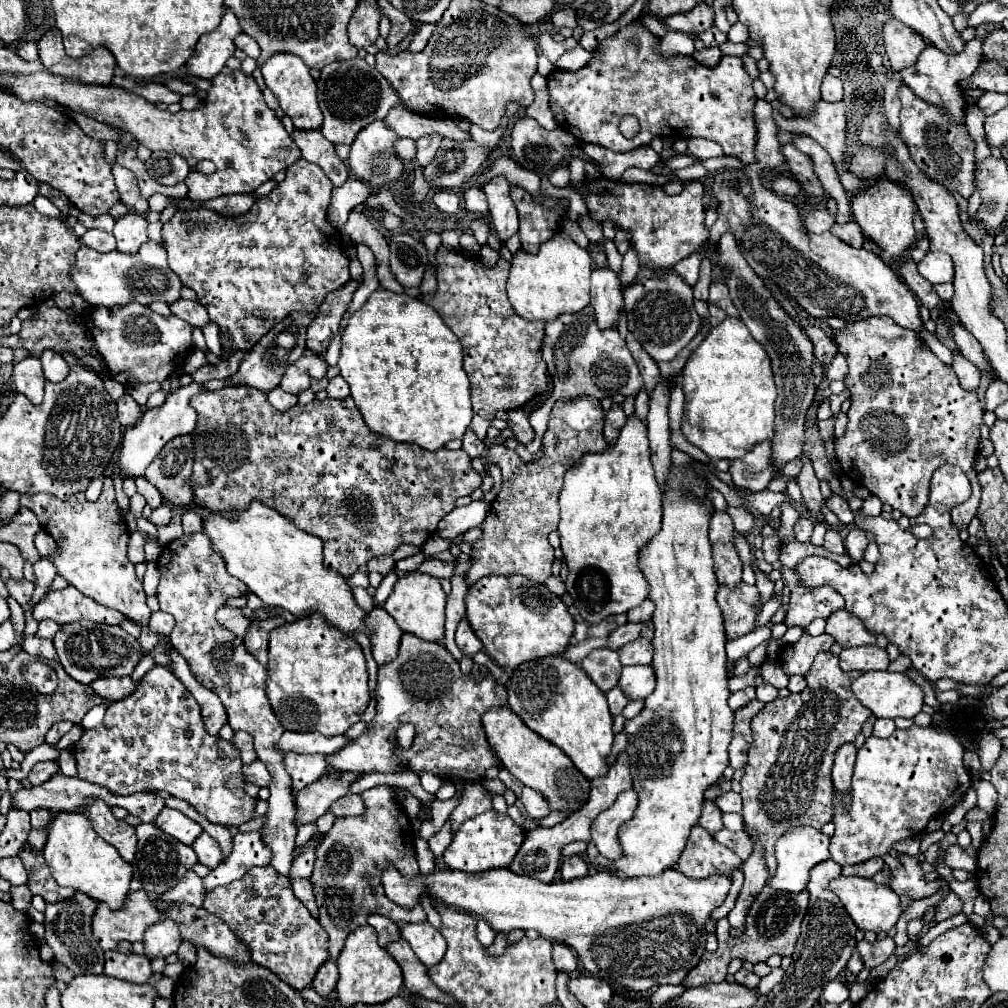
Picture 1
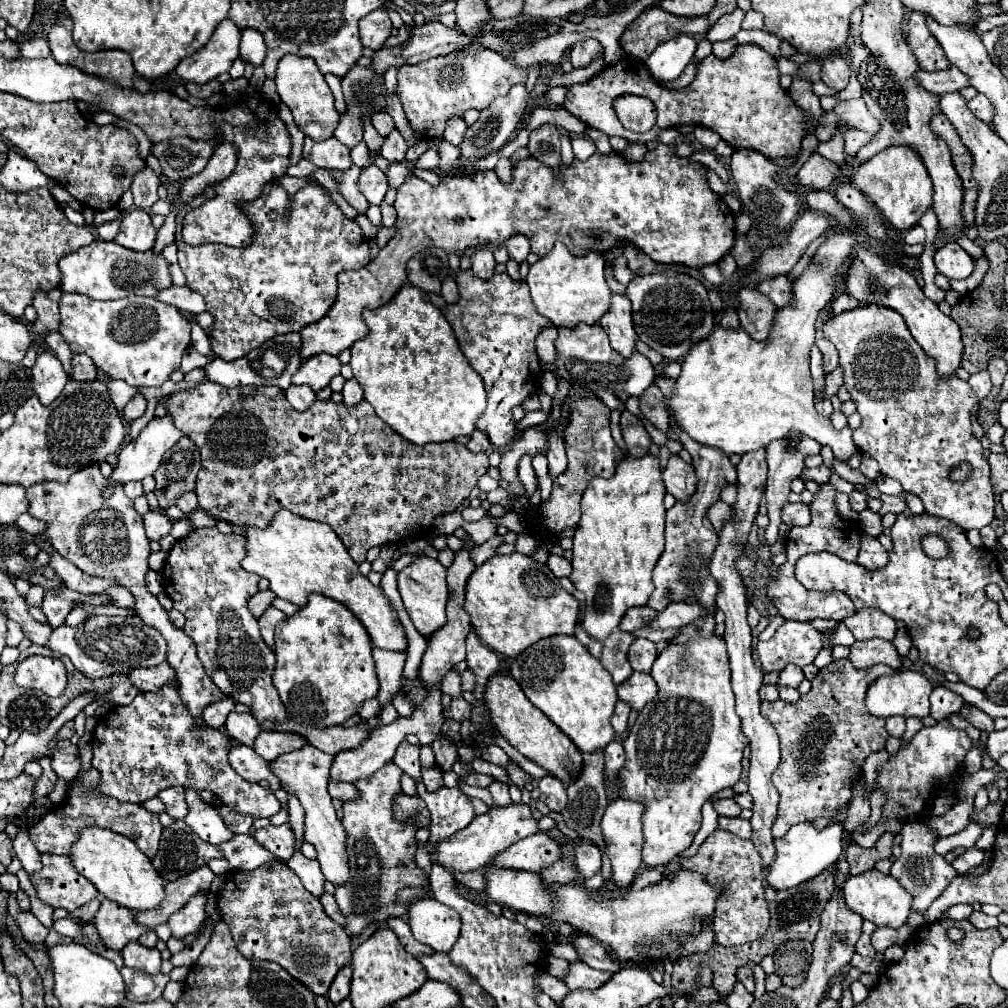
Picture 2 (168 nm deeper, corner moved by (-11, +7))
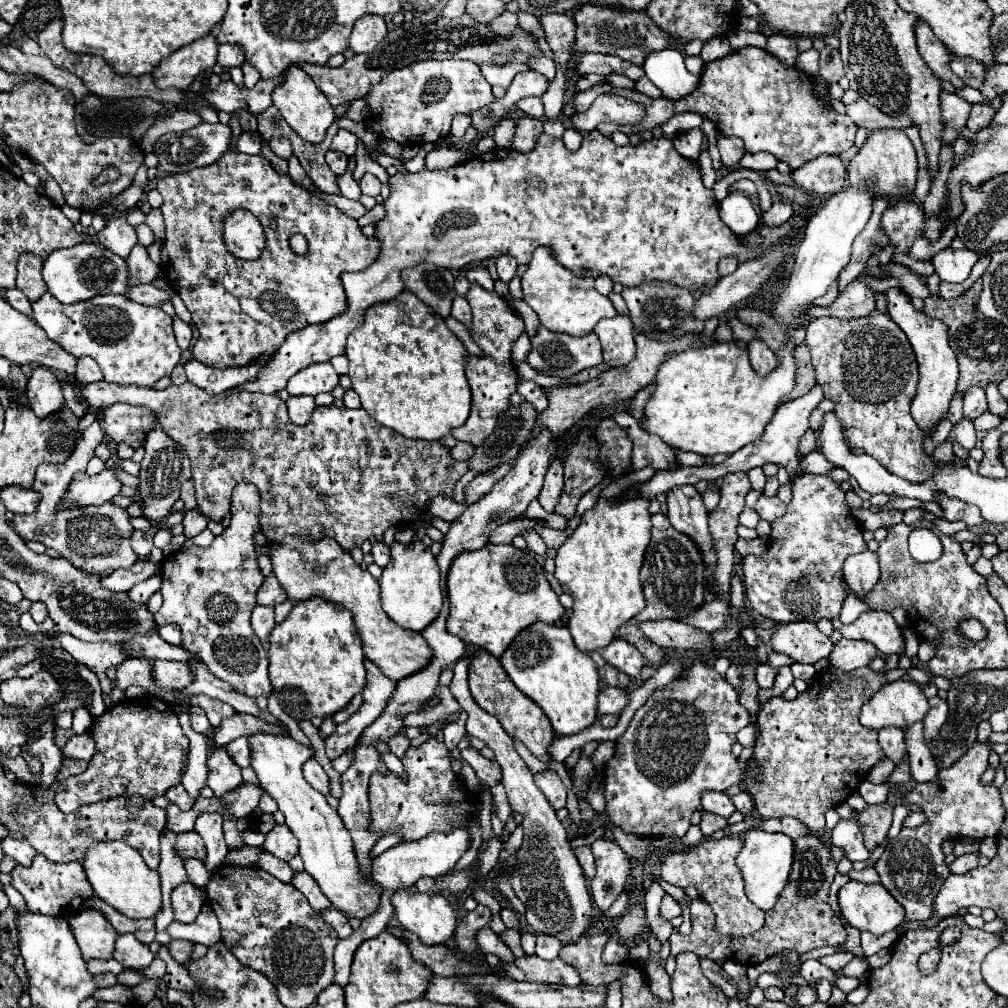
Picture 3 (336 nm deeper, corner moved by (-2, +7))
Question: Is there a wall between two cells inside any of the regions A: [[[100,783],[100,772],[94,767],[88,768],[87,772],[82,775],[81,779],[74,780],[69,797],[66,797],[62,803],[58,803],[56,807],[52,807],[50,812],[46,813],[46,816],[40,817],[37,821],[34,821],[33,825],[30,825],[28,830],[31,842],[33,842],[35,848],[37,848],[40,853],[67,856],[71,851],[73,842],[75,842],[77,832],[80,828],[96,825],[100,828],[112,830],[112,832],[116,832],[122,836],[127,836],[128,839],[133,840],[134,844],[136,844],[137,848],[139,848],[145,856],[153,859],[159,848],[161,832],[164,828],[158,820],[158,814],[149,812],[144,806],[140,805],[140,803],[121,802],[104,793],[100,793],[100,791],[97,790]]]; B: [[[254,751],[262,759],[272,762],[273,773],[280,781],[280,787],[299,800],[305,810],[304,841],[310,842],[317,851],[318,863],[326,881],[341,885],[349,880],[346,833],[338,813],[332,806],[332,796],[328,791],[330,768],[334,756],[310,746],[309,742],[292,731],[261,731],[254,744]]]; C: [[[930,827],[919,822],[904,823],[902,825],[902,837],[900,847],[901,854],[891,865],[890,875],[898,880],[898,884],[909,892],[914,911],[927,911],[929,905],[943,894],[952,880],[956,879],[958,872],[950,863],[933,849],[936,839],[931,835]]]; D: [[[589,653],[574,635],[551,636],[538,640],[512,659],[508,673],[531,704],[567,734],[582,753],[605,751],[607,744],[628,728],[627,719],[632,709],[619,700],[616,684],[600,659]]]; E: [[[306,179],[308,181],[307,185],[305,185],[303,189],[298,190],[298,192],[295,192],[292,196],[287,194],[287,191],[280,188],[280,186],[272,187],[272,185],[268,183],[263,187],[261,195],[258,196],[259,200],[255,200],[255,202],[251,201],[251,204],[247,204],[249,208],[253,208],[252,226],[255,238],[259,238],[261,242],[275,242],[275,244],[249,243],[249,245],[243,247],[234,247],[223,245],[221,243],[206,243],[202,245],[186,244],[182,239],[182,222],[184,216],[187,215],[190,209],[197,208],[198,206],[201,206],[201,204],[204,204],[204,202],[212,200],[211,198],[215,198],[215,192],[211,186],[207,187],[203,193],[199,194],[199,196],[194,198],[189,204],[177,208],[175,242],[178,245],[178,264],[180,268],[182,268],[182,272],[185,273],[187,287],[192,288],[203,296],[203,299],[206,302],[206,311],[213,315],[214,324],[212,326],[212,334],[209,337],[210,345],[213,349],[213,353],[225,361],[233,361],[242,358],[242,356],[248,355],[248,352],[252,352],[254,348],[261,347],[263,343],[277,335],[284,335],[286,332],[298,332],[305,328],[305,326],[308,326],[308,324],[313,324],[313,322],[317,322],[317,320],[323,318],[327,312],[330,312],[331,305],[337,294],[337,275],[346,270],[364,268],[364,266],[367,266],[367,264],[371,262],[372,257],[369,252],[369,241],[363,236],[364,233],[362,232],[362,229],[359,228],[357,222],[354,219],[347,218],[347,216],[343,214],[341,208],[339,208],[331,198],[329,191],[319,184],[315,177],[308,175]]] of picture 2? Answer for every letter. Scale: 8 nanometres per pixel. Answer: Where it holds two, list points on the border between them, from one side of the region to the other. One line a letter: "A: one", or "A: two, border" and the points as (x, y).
A: one
B: two, border (308, 745), (282, 753), (271, 761)
C: one
D: two, border (619, 700), (614, 706), (610, 717), (612, 728), (618, 734)
E: one

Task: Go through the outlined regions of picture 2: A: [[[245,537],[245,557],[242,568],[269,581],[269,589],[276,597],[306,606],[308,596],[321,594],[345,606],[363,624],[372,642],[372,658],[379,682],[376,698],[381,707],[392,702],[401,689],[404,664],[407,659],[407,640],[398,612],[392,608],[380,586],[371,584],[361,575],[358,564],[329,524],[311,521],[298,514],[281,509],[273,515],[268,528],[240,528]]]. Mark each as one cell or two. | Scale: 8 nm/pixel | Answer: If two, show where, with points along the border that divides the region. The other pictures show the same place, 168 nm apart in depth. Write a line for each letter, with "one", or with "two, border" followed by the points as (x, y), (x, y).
A: two, border (373, 646), (389, 650), (405, 651)

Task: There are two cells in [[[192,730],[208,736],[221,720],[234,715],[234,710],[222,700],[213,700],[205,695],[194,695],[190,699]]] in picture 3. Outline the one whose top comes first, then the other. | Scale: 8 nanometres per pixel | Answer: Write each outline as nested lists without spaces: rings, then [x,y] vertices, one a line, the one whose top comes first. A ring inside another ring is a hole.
[[[194,695],[190,699],[191,707],[200,707],[204,710],[211,727],[219,726],[221,720],[234,715],[234,710],[222,700],[213,700],[212,697],[205,695]]]
[[[191,707],[190,713],[192,730],[205,736],[210,735],[212,727],[204,710],[200,707]]]

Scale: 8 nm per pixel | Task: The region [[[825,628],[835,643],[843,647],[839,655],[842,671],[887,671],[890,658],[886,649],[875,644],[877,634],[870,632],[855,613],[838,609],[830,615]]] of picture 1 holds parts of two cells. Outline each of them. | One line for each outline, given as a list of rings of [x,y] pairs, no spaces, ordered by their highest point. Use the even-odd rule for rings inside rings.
[[[845,608],[838,609],[830,615],[825,628],[826,633],[843,648],[872,645],[877,640],[877,634],[870,632],[866,624],[855,613]]]
[[[876,644],[843,648],[839,655],[839,667],[844,672],[887,671],[890,658],[886,649]]]

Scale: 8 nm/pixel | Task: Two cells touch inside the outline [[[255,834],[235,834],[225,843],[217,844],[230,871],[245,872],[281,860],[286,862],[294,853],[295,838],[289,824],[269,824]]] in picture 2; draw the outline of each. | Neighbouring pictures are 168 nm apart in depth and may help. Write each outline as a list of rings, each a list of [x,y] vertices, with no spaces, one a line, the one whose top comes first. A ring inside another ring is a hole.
[[[269,824],[261,830],[256,829],[253,839],[257,841],[265,851],[271,852],[278,860],[286,862],[294,853],[295,838],[289,824],[273,826]]]
[[[235,834],[225,843],[217,844],[216,847],[221,851],[222,858],[227,860],[229,872],[245,872],[278,860],[276,856],[271,855],[271,852],[265,851],[257,844],[253,835],[249,834]]]

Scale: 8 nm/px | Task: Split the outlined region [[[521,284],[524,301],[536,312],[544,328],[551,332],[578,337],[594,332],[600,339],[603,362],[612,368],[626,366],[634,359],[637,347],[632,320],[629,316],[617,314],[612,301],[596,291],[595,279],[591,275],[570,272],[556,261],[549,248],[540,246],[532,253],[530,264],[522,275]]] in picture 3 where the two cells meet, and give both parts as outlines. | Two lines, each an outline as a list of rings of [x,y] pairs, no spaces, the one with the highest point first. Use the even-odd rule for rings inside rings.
[[[538,247],[532,253],[530,264],[522,275],[521,288],[524,301],[537,314],[541,326],[551,332],[586,336],[591,334],[603,318],[613,318],[617,310],[607,296],[596,291],[595,279],[589,274],[577,275],[556,261],[551,250]]]
[[[616,314],[613,318],[603,318],[593,332],[600,339],[604,364],[618,368],[634,359],[637,352],[636,333],[629,316]]]

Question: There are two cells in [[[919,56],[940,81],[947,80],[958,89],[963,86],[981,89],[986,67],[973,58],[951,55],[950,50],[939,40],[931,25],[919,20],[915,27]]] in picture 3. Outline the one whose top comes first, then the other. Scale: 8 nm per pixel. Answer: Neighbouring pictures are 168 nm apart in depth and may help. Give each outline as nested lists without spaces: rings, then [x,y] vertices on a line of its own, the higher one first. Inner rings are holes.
[[[919,20],[915,27],[915,34],[919,56],[923,58],[934,75],[940,81],[947,80],[953,83],[958,89],[965,86],[964,81],[961,81],[950,67],[950,50],[934,35],[931,25]]]
[[[951,55],[949,60],[953,72],[964,81],[965,86],[981,89],[984,83],[984,72],[986,67],[973,60],[973,58]]]

